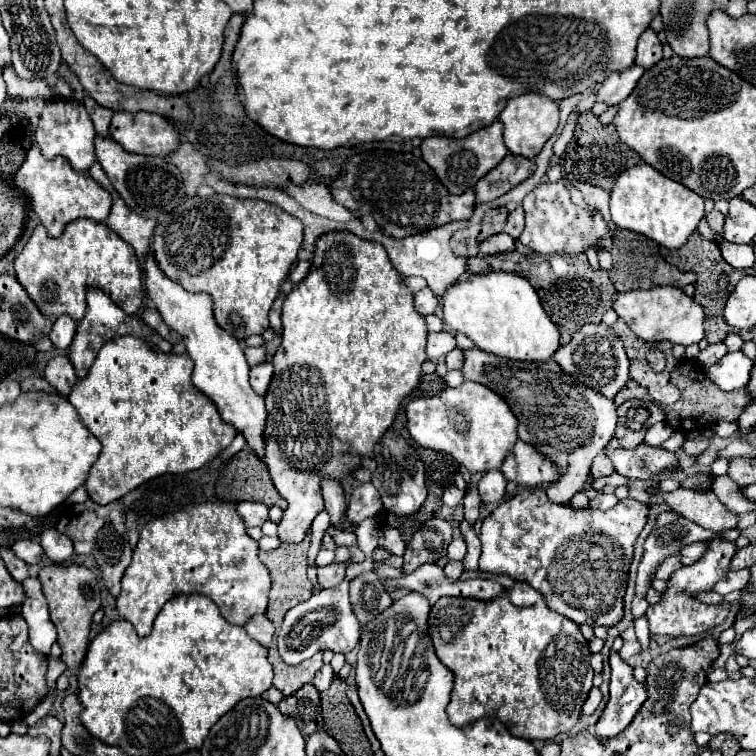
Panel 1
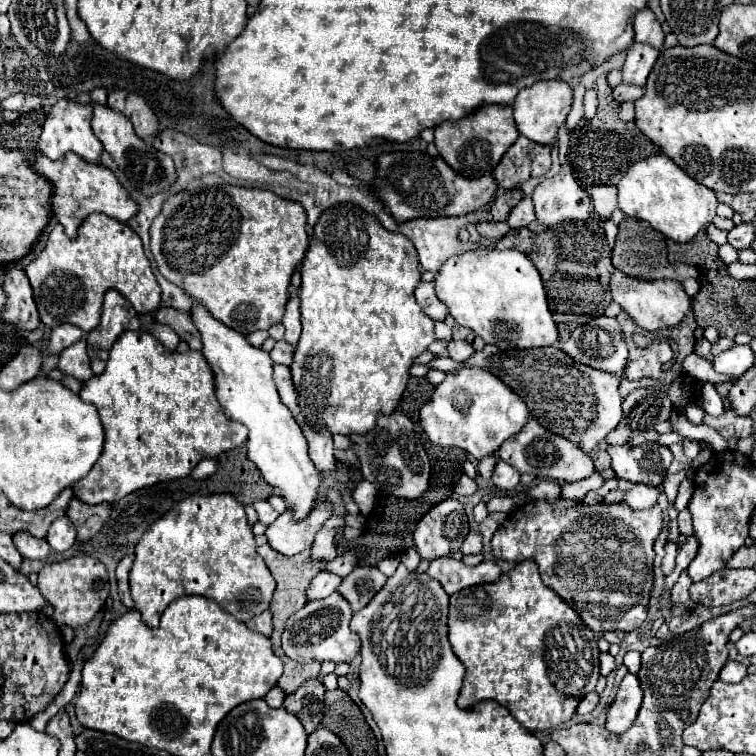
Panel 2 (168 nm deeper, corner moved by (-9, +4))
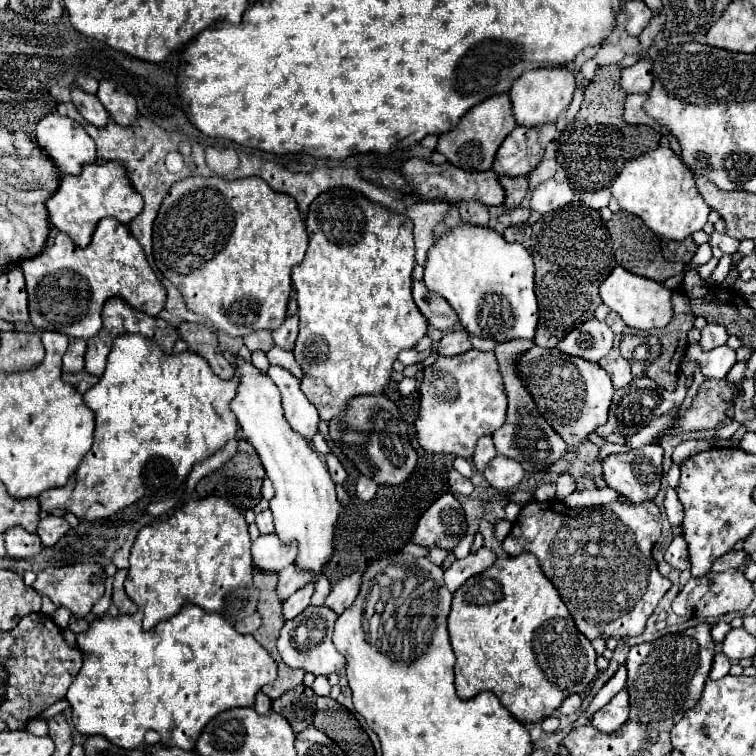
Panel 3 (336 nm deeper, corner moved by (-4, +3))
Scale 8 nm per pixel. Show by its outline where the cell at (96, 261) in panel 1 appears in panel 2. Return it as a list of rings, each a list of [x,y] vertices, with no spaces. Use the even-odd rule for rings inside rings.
[[[89,214],[75,238],[67,238],[63,226],[57,224],[25,274],[33,286],[41,322],[49,328],[71,322],[85,332],[93,330],[99,324],[103,294],[109,288],[117,288],[139,314],[153,314],[161,302],[161,288],[143,254],[141,238],[125,222],[107,214]]]

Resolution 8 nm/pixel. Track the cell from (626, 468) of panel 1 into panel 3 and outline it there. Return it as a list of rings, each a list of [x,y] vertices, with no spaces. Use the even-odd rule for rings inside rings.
[[[650,443],[642,449],[634,449],[622,455],[610,455],[602,461],[602,477],[620,497],[628,499],[634,505],[640,505],[644,501],[652,501],[660,489],[660,477],[662,477],[662,447],[658,443]]]

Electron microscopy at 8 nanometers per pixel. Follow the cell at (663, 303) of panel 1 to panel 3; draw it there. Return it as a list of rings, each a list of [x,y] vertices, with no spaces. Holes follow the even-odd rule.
[[[620,265],[614,267],[614,271],[600,285],[602,303],[608,305],[610,311],[616,311],[628,327],[634,327],[640,331],[648,331],[654,327],[666,327],[670,323],[670,319],[674,315],[670,295],[672,295],[672,291],[666,289],[662,283],[634,275]]]

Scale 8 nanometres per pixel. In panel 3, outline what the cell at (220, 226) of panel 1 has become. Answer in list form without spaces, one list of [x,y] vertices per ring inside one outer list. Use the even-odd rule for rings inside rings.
[[[188,177],[172,185],[154,227],[154,261],[162,275],[182,293],[188,309],[206,317],[214,329],[244,337],[258,329],[278,329],[286,319],[286,305],[292,291],[290,271],[302,263],[308,237],[296,199],[276,193],[260,177],[226,181],[220,177]]]

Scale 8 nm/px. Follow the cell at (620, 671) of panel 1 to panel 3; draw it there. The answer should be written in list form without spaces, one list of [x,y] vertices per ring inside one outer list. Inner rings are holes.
[[[620,691],[608,705],[604,705],[590,721],[590,725],[594,725],[598,731],[604,733],[612,733],[616,729],[620,729],[626,719],[628,719],[628,691]]]

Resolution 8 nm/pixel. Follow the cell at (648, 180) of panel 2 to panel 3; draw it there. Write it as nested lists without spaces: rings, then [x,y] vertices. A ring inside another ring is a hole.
[[[666,145],[628,161],[618,179],[612,183],[612,195],[618,199],[620,209],[638,215],[656,235],[676,241],[702,229],[710,213],[710,207],[704,203],[694,185],[692,171]]]

